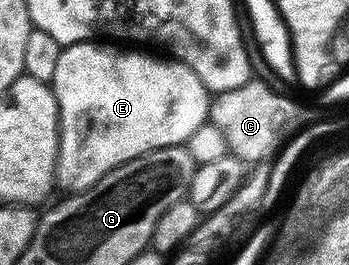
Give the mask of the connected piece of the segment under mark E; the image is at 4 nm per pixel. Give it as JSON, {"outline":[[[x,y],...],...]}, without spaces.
{"outline":[[[84,42],[82,44],[68,44],[62,49],[57,58],[57,74],[53,81],[53,91],[55,94],[55,100],[59,104],[59,163],[57,165],[57,184],[61,189],[64,188],[64,193],[74,194],[76,192],[83,192],[89,186],[93,186],[101,178],[105,178],[105,174],[109,174],[109,170],[113,170],[117,166],[121,166],[125,162],[130,160],[136,160],[138,156],[144,156],[146,152],[155,152],[159,148],[173,148],[182,145],[189,137],[193,134],[193,130],[197,130],[201,125],[208,123],[209,120],[209,90],[201,82],[201,78],[197,78],[197,74],[193,74],[191,68],[186,68],[185,65],[176,62],[174,59],[166,58],[167,60],[158,60],[155,56],[146,56],[146,51],[135,50],[139,52],[118,52],[115,48],[98,48],[98,43],[95,42]]]}

